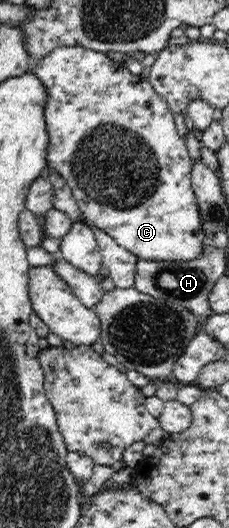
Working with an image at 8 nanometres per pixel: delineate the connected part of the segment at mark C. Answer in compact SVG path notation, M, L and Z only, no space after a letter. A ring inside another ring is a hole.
M63 46L54 49L50 54L33 61L31 70L38 81L46 87L46 102L44 102L44 121L46 121L49 142L47 147L47 165L56 169L66 184L71 188L73 198L76 200L84 218L90 223L106 232L114 240L136 255L139 259L149 262L190 262L192 259L200 258L203 255L205 246L210 244L206 231L203 227L203 220L200 214L200 206L196 199L191 183L191 171L193 159L190 157L183 136L178 134L174 127L174 113L168 103L160 96L151 82L142 78L142 75L132 74L126 69L124 62L114 61L106 57L105 53L99 53L82 46Z

